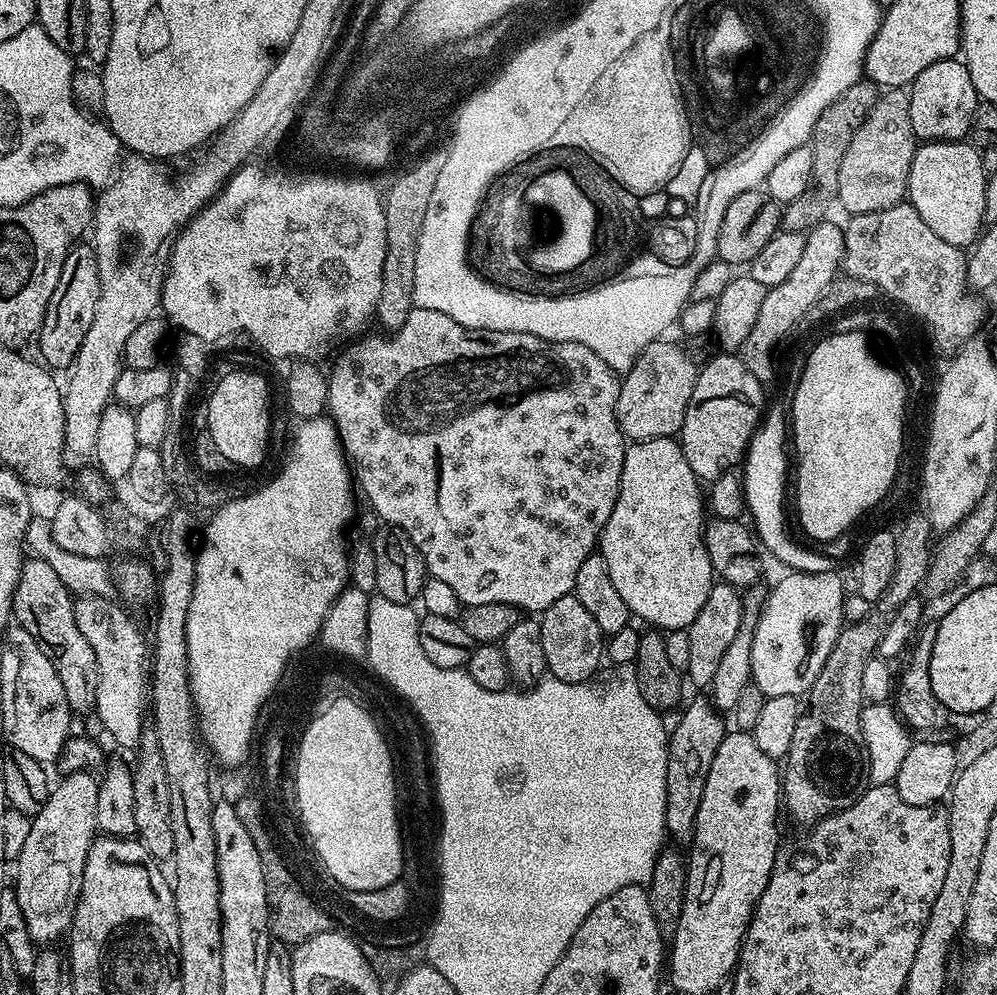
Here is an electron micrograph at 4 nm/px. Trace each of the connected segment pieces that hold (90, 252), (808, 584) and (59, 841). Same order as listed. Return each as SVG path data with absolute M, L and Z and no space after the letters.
M76 243L70 254L66 254L62 278L58 278L58 286L54 286L54 294L50 298L38 333L39 359L52 370L67 370L72 367L82 346L82 338L86 338L86 330L90 330L90 322L94 322L94 310L98 307L100 275L96 265L96 250L91 243L84 243Z
M789 571L776 584L776 589L763 601L760 614L752 629L752 683L762 690L765 698L769 696L803 697L812 688L814 678L826 666L830 650L846 621L844 618L844 580L835 576L835 571L827 572L793 572Z
M91 771L70 772L63 777L60 785L53 787L48 800L40 812L32 816L30 835L26 837L26 846L22 846L22 854L14 861L16 868L16 884L14 891L26 922L29 937L36 946L52 946L60 935L67 933L72 927L72 916L76 912L76 903L80 897L82 874L86 866L86 854L92 841L98 835L96 813L98 809L98 790L100 785Z

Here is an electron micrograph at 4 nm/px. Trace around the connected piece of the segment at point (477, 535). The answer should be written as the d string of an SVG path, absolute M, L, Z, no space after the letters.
M413 307L412 312L406 318L406 322L402 322L400 328L395 329L391 334L380 335L384 336L365 335L363 338L349 343L347 345L348 349L344 353L341 351L335 357L337 360L332 364L332 372L330 368L330 371L327 373L328 407L326 412L332 423L336 425L336 432L340 436L340 443L344 445L349 461L355 465L354 478L358 483L359 491L360 488L364 491L364 496L368 499L369 506L381 516L379 519L383 523L397 524L399 528L406 530L410 542L414 542L414 546L418 546L418 554L422 554L427 575L446 582L454 590L461 605L486 606L486 602L498 602L499 604L509 604L528 614L539 614L546 611L550 606L554 606L554 602L558 602L558 598L569 595L575 589L578 570L582 566L582 562L586 562L586 558L597 551L602 530L606 526L606 522L610 522L610 514L614 514L614 502L618 498L618 490L622 482L622 462L624 461L624 450L626 447L626 437L621 432L618 426L618 418L616 417L621 377L613 372L609 364L602 362L602 358L598 354L594 354L594 350L590 350L590 346L582 346L578 342L558 342L557 340L538 338L535 332L487 332L486 330L474 330L454 322L454 318L446 318L446 314L438 314L438 310Z

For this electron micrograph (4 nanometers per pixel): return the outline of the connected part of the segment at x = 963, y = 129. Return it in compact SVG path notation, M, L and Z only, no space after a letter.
M953 58L926 66L926 70L912 81L908 101L910 122L914 126L914 134L921 141L964 140L971 133L978 97L963 59Z

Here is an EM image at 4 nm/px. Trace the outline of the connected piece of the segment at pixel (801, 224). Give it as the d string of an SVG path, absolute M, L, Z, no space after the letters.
M861 78L854 86L850 86L850 90L846 90L846 94L834 98L834 102L822 110L822 118L818 118L810 141L814 158L812 182L806 186L806 190L802 190L802 194L798 194L798 198L783 205L780 214L781 229L807 234L815 224L829 215L828 207L835 205L838 200L838 169L842 166L842 158L854 134L858 134L858 126L862 126L866 114L870 114L877 95L877 85L867 78Z

